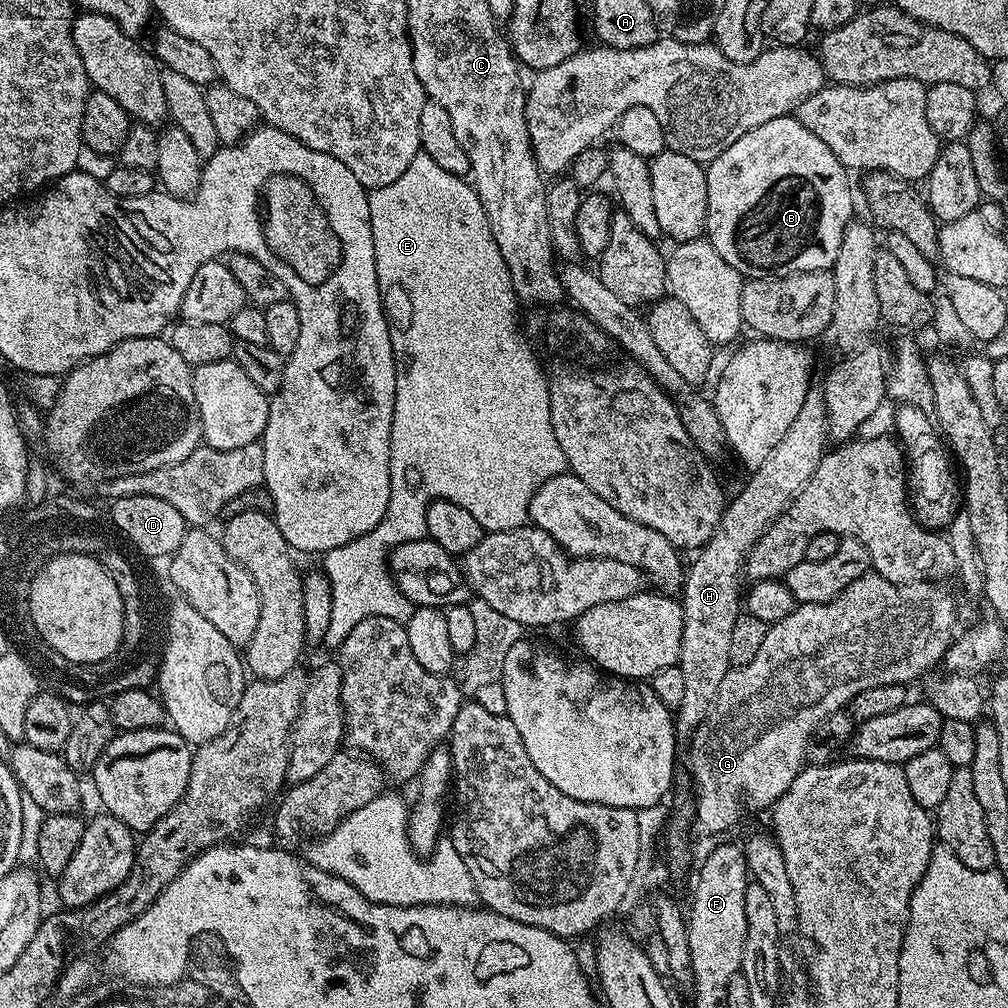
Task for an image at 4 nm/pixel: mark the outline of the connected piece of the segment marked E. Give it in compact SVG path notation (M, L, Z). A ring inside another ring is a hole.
M418 155L414 158L414 162L410 162L410 166L406 166L406 170L402 174L402 178L394 178L394 182L390 182L390 186L382 186L381 188L374 188L369 191L368 194L368 205L370 206L370 226L372 227L372 233L374 234L374 258L376 259L376 269L378 270L378 286L380 287L380 301L384 304L384 317L388 320L388 329L390 330L390 342L392 343L392 349L394 350L394 362L396 363L396 393L394 394L394 418L392 419L392 429L390 430L390 506L386 510L386 514L382 518L382 522L378 522L378 526L374 526L374 530L370 530L366 534L362 534L358 538L354 538L354 542L346 542L346 546L338 546L334 550L323 553L322 560L324 560L324 565L322 565L322 571L327 576L329 582L332 584L332 600L333 609L330 612L330 624L329 629L326 630L325 638L323 640L323 647L332 648L332 650L339 649L340 643L346 638L346 634L350 634L350 630L354 630L354 626L358 622L362 622L367 616L379 615L385 616L386 618L394 618L401 622L407 621L408 617L411 616L414 605L409 602L409 600L404 597L402 593L398 590L398 586L392 580L392 573L388 571L388 565L386 563L393 548L396 548L399 544L405 544L411 540L422 540L425 539L428 527L426 526L426 510L428 505L434 500L449 500L454 502L455 505L468 504L468 509L472 508L470 514L473 512L480 512L482 508L482 514L486 514L486 522L491 526L494 526L496 522L494 520L502 520L502 532L507 529L516 529L523 527L529 523L530 517L528 515L528 507L532 501L532 496L535 494L537 488L541 488L544 483L550 478L561 475L565 471L566 465L564 462L564 455L562 454L562 446L558 446L558 438L554 438L554 426L552 425L552 419L550 418L550 394L548 393L548 385L550 383L549 377L546 375L544 377L544 372L540 369L540 364L538 361L532 357L532 348L530 345L524 341L524 336L522 333L516 329L516 307L518 307L518 301L516 298L516 292L512 289L512 279L510 278L510 270L506 266L506 262L502 258L502 254L498 250L498 242L494 242L494 234L490 230L490 222L486 218L486 210L482 206L482 202L478 198L475 187L465 177L455 176L450 174L446 170L442 170L442 166L438 166L438 162L434 162L434 158L430 158L426 155ZM380 592L380 608L375 608L374 605L368 604L365 608L359 608L356 605L356 600L372 600Z

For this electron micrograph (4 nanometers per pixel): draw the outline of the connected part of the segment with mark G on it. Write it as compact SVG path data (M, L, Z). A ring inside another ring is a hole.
M869 570L860 576L846 590L842 590L830 602L818 602L817 604L797 603L796 609L782 622L774 622L768 626L766 639L762 642L762 647L758 650L758 655L752 661L739 666L729 668L726 678L722 678L722 686L718 686L716 701L713 702L711 710L708 712L708 719L705 723L696 727L688 748L688 772L692 775L692 784L696 787L694 791L694 824L704 832L724 832L727 828L732 828L736 824L736 819L743 814L744 808L764 808L771 809L782 794L794 782L794 778L800 773L800 769L805 767L808 756L808 744L812 740L812 735L816 729L824 723L830 714L847 709L848 704L862 690L870 690L874 686L890 686L891 684L911 685L911 680L916 680L927 668L939 665L944 659L946 650L952 645L954 631L956 628L956 604L952 601L952 596L944 588L939 588L936 582L917 582L915 584L895 584L886 582L886 578L877 576L875 572Z

